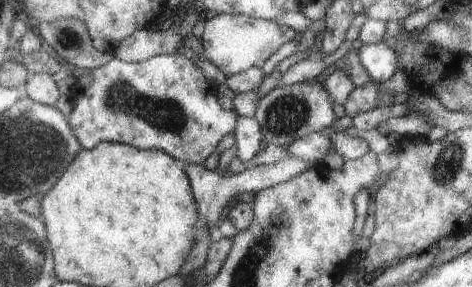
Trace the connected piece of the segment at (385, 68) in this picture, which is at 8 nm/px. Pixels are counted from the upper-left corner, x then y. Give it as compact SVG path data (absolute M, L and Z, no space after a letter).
M383 42L363 44L357 50L357 60L376 85L397 71L396 54Z

